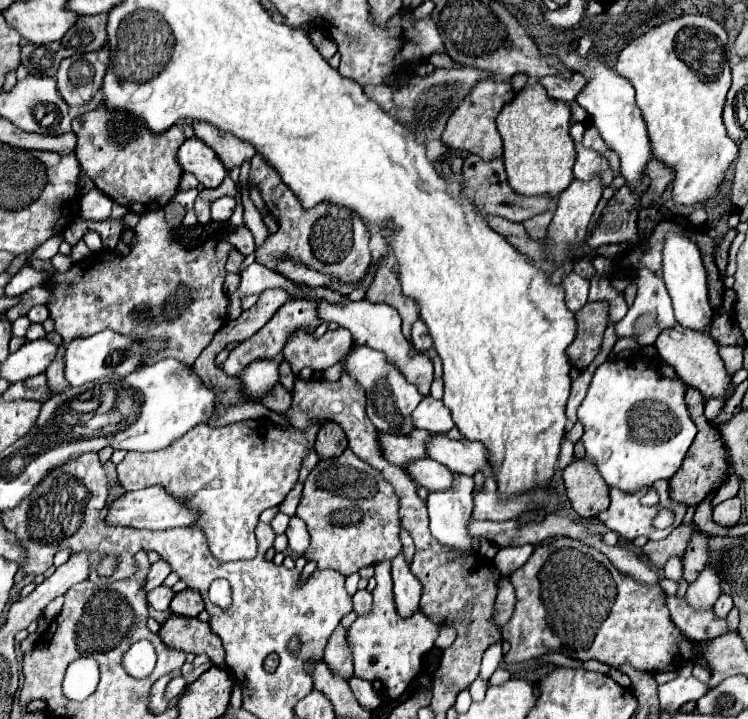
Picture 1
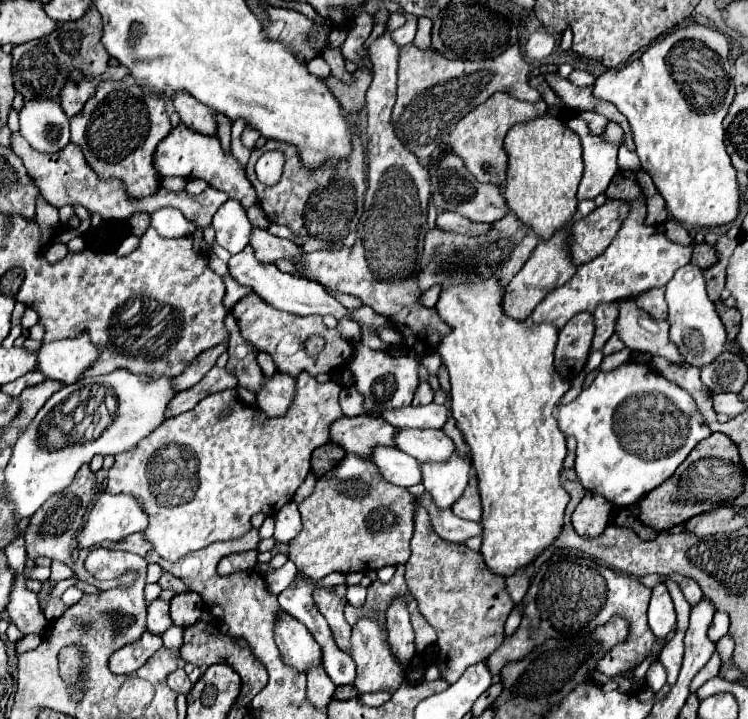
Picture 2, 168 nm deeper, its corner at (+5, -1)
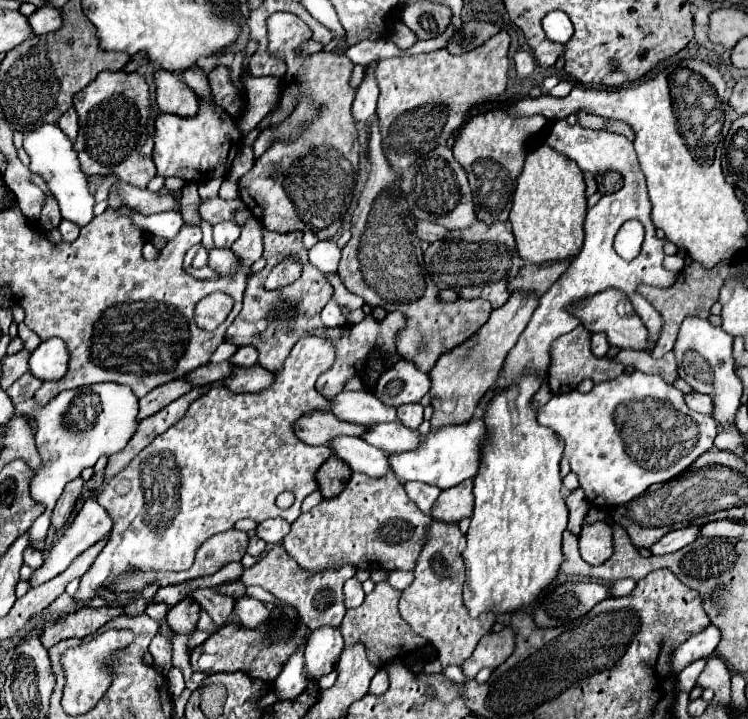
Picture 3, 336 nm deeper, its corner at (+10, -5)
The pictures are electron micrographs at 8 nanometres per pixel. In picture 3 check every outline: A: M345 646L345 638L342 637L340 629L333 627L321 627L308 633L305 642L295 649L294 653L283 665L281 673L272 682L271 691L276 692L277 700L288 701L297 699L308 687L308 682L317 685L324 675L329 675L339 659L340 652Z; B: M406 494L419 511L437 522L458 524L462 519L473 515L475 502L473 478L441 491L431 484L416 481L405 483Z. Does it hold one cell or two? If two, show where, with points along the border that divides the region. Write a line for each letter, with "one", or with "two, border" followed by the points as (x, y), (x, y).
A: two, border (305, 642), (303, 669), (309, 681)
B: two, border (441, 491), (432, 505), (433, 517)

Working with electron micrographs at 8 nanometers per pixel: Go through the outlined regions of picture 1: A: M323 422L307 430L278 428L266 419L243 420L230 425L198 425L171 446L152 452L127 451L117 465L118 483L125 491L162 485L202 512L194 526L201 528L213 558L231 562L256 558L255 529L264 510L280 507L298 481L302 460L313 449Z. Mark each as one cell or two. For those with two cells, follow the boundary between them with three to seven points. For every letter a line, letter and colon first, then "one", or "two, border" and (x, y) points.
A: one

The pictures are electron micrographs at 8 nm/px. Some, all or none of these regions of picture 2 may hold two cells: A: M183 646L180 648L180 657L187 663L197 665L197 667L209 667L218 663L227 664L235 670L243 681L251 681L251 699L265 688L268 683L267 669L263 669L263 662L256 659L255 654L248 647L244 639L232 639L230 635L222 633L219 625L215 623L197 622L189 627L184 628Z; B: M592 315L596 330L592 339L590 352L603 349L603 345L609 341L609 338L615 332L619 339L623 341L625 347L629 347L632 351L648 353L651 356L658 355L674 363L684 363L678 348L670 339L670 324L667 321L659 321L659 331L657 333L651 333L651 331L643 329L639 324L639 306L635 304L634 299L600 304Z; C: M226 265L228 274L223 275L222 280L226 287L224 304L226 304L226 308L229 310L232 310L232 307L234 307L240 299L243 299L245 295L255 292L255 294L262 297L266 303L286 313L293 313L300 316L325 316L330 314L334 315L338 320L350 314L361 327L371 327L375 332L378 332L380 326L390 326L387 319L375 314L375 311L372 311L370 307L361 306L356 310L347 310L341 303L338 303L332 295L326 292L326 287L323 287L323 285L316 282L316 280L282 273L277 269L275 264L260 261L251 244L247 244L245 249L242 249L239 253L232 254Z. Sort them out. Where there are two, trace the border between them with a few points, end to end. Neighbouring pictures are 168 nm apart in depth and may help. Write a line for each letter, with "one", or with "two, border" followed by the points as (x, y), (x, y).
A: one
B: two, border (618, 302), (618, 315), (614, 320), (614, 331)
C: two, border (228, 274), (241, 284), (248, 286), (252, 291)

